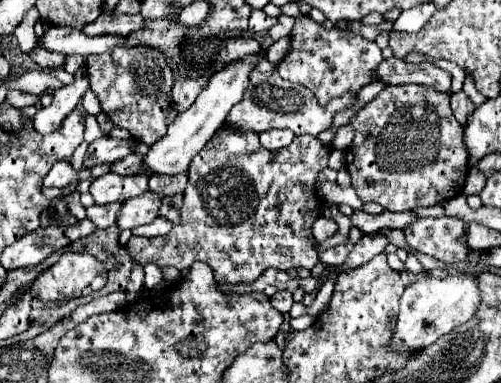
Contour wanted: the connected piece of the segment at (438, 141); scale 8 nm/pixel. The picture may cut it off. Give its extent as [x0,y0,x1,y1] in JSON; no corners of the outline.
[346,87,468,211]

